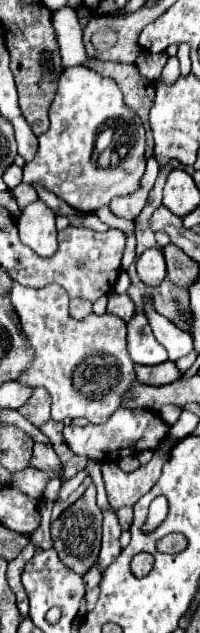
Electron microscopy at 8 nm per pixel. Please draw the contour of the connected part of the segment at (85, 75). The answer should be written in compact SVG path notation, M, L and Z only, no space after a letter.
M83 65L65 69L59 79L57 97L49 109L51 127L39 137L39 151L35 159L23 167L23 181L29 185L43 185L47 191L55 193L59 199L79 211L95 211L103 205L109 205L109 201L115 197L135 193L141 187L141 177L147 165L145 135L143 143L135 143L135 147L131 147L127 153L127 159L123 159L123 163L117 167L101 169L93 163L95 139L103 123L109 119L127 117L131 117L133 127L139 127L139 117L123 103L123 95L119 93L115 81L109 81L107 77Z

